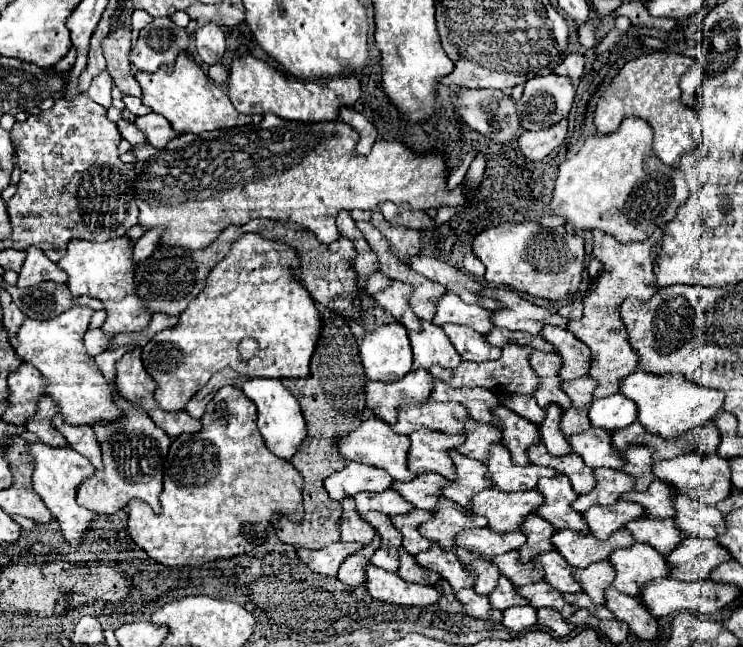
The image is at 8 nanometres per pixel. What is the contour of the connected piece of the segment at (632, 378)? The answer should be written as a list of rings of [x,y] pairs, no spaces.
[[[637,370],[629,376],[625,376],[619,382],[619,392],[635,402],[637,420],[641,422],[641,426],[647,432],[657,434],[661,438],[677,438],[691,428],[711,422],[717,416],[717,412],[723,404],[723,398],[725,398],[725,394],[721,390],[701,388],[699,384],[685,380],[681,374],[653,376],[643,370]]]

